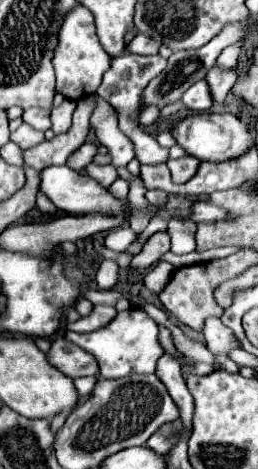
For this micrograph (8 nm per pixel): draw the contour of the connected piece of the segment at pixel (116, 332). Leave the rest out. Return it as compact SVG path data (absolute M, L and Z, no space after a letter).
M131 307L127 311L117 313L109 325L97 331L67 331L67 339L97 359L99 373L103 375L103 379L119 379L133 373L151 373L151 367L157 367L159 357L165 353L157 341L157 323L139 307Z

